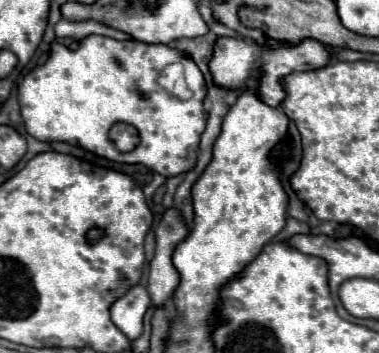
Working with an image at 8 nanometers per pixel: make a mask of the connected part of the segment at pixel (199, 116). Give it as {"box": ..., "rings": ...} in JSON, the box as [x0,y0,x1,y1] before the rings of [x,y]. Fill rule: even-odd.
{"box":[19,35,207,177],"rings":[[[87,35],[81,39],[79,47],[73,51],[57,41],[51,43],[49,59],[43,67],[33,69],[19,85],[19,105],[21,117],[25,121],[27,133],[39,141],[65,141],[69,145],[79,145],[99,157],[117,161],[117,163],[143,163],[149,169],[157,171],[163,177],[175,177],[185,173],[189,165],[197,163],[197,141],[201,141],[201,129],[205,129],[207,111],[203,101],[207,97],[207,83],[203,73],[191,55],[169,47],[169,45],[147,45],[141,41],[117,41],[103,35]],[[171,61],[181,61],[185,69],[185,81],[193,91],[189,101],[175,101],[165,95],[165,91],[157,85],[157,73]],[[137,89],[145,93],[145,97],[137,97]],[[123,121],[131,123],[139,131],[139,145],[131,153],[119,153],[115,145],[109,141],[109,129],[113,123]]]}

